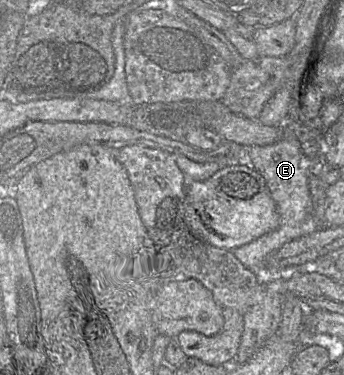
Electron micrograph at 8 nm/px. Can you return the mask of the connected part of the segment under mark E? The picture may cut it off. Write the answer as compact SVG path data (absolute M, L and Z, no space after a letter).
M286 123L280 126L282 136L277 142L249 146L250 164L264 178L279 216L279 225L275 230L232 250L237 259L252 272L267 268L266 258L270 253L279 250L286 243L316 230L316 220L313 221L312 218L313 205L309 190L311 161L303 153L301 144L290 126Z

